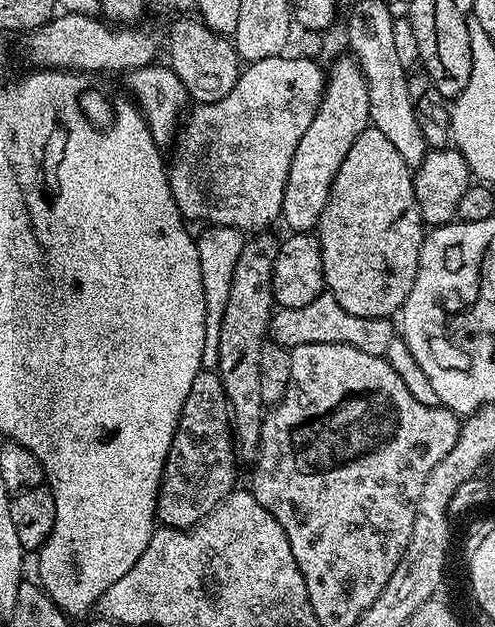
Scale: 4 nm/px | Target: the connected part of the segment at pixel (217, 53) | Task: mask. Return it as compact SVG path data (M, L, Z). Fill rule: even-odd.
M180 16L168 30L168 65L184 84L189 99L206 105L223 99L238 83L240 59L233 41L208 29L194 16Z

